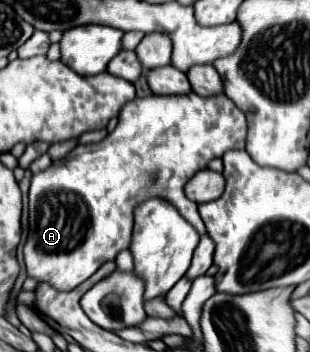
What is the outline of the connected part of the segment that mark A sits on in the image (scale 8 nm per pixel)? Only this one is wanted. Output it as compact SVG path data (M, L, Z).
M194 92L190 96L152 94L128 102L118 116L118 126L102 142L78 144L70 158L56 160L50 168L32 176L30 232L22 248L28 276L38 282L48 282L56 290L74 290L104 262L114 260L120 250L130 246L134 206L152 194L170 200L178 212L192 222L200 234L204 234L206 228L198 214L198 204L186 198L184 186L198 170L204 170L212 158L222 158L228 150L244 150L248 134L246 126L244 112L226 96L202 98Z

